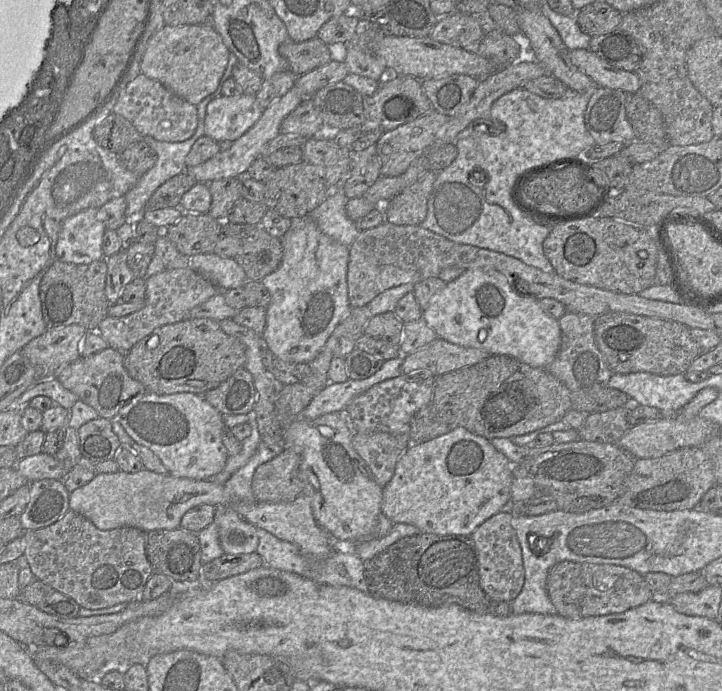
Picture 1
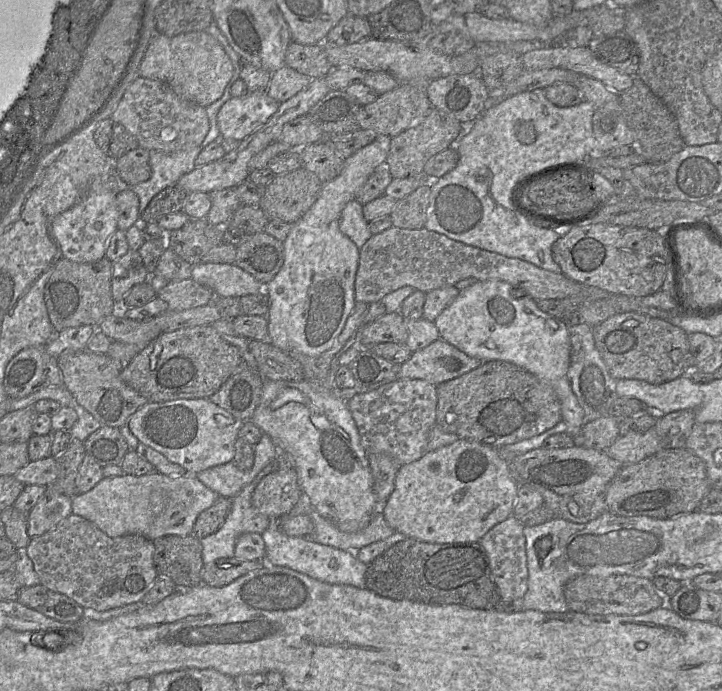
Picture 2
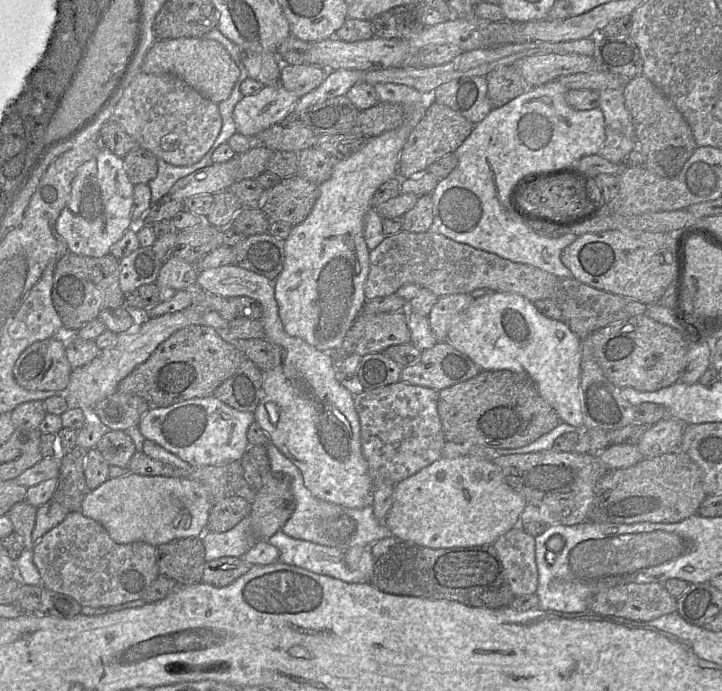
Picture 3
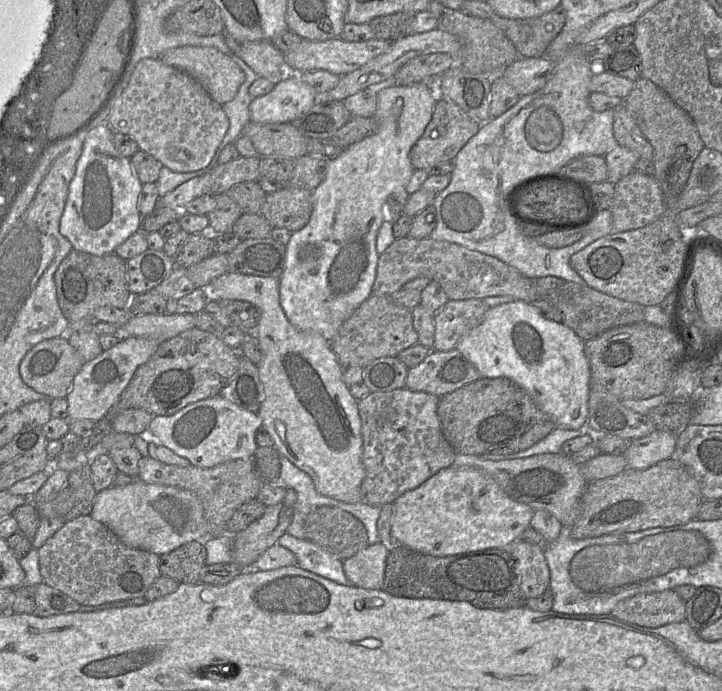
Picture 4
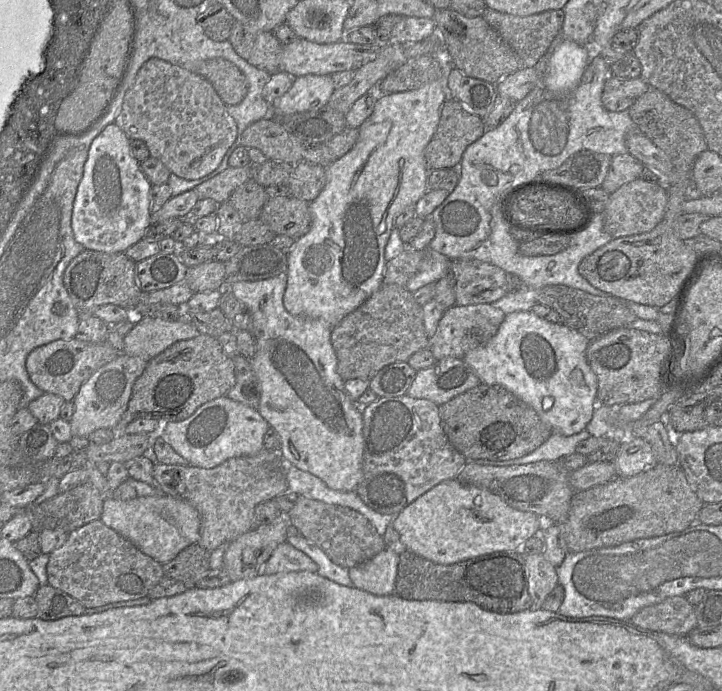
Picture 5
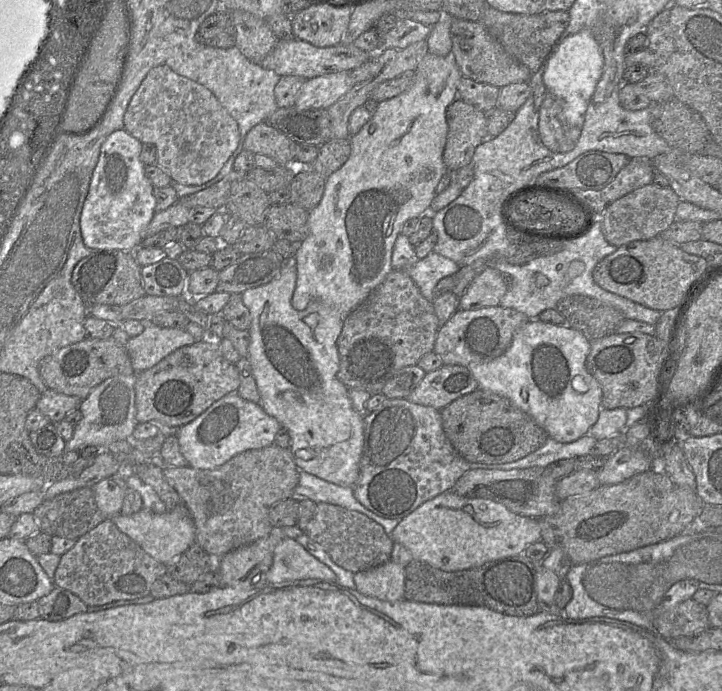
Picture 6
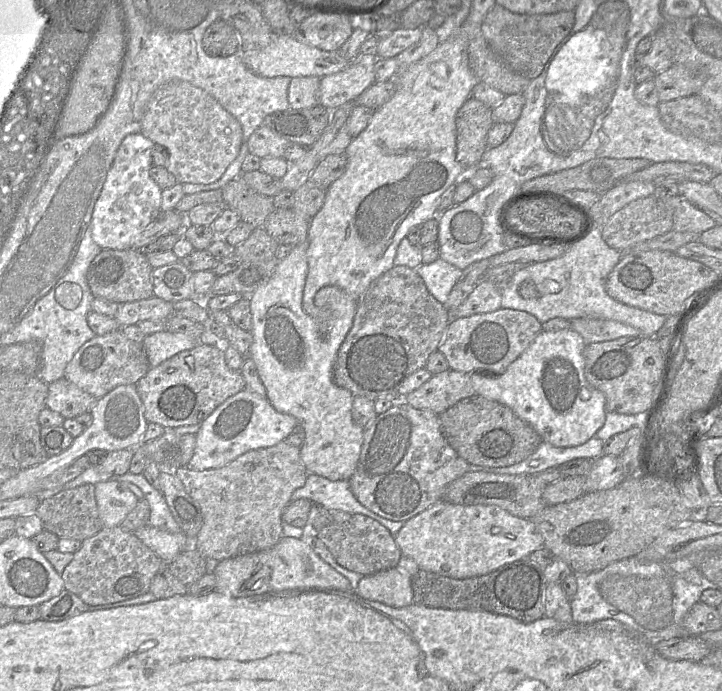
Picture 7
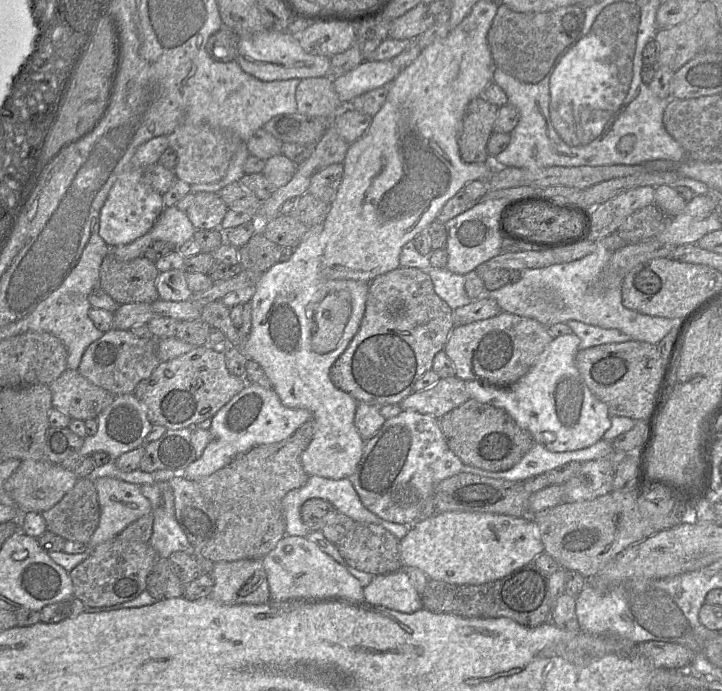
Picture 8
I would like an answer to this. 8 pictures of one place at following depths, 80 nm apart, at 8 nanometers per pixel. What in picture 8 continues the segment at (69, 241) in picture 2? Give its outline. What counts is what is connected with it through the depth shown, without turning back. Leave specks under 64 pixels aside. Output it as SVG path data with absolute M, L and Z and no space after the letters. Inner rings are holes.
M168 136L155 137L140 145L128 165L128 170L123 172L112 186L100 211L99 225L99 235L108 246L117 247L130 244L149 233L165 209L163 195L145 183L144 172L159 162L162 153L168 147Z

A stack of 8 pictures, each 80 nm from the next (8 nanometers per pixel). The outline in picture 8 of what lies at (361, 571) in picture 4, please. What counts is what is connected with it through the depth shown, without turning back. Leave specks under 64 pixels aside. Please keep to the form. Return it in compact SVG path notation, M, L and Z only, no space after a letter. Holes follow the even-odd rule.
M401 569L389 574L374 575L372 581L363 588L365 602L402 613L413 613L422 609L422 602L406 572Z

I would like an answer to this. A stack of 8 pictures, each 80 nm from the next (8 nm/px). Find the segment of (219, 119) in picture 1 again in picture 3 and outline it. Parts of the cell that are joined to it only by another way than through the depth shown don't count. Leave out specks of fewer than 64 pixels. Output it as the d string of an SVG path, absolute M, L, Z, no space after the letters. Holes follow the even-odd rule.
M280 84L265 86L257 94L244 96L233 111L236 133L254 138L261 131L289 119L299 98Z

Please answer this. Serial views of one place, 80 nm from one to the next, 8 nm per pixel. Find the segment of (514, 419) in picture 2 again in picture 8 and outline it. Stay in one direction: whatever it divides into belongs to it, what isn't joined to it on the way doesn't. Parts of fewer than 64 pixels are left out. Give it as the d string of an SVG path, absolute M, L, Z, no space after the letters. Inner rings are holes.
M471 398L440 417L439 424L448 446L464 465L492 472L513 468L536 443L505 410Z

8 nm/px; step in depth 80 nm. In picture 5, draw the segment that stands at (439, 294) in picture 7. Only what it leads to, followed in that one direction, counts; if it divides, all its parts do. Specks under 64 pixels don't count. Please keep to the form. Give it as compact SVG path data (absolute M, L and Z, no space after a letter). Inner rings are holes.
M430 247L424 250L426 253L421 263L421 270L405 285L406 289L412 293L430 283L436 284L438 280L446 277L451 270L452 260L447 256Z

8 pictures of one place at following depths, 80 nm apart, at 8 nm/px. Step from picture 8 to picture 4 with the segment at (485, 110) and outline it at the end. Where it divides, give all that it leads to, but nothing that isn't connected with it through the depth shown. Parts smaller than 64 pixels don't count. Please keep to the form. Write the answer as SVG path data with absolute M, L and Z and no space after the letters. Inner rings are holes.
M444 98L437 100L432 118L423 135L410 151L410 160L415 170L428 170L432 166L452 161L463 146L479 131L481 124L471 118L459 106Z

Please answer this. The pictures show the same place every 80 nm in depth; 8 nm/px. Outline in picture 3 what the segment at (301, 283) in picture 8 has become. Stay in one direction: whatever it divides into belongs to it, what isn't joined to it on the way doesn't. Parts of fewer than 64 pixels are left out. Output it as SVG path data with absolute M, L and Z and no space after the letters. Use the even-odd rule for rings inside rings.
M231 264L198 271L197 285L207 293L224 298L246 296L261 303L264 338L279 350L280 362L274 368L262 371L262 398L254 412L255 421L259 423L270 441L298 467L305 487L315 498L342 507L360 509L371 504L373 481L369 474L368 462L362 452L361 424L354 406L354 395L341 385L333 353L320 351L285 332L275 299L274 281L265 276Z

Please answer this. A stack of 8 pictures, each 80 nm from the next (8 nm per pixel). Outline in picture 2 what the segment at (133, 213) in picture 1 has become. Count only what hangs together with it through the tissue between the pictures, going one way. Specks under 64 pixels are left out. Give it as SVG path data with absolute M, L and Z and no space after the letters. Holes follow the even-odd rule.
M202 147L175 153L149 150L151 177L131 188L139 198L141 214L158 193L176 185L184 174L195 169L195 160L201 150Z

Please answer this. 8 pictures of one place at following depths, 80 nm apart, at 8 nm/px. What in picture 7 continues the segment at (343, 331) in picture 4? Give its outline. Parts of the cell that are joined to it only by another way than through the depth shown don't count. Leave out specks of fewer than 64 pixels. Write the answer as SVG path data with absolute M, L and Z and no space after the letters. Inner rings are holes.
M394 266L389 271L381 275L371 283L368 289L358 298L357 309L354 316L353 324L345 337L336 358L333 368L333 382L344 389L349 390L353 396L364 396L372 401L379 398L394 398L398 396L401 383L415 371L425 368L428 357L438 350L440 343L443 340L445 330L452 319L452 312L446 306L436 300L430 292L423 279L417 274L415 269L406 266Z

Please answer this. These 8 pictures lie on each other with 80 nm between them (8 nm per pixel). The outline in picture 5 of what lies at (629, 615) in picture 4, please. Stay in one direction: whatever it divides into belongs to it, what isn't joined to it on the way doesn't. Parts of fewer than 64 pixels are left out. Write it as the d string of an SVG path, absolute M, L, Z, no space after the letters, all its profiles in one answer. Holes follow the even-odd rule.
M683 596L644 607L629 622L641 629L675 636L686 636L697 628L694 605Z

